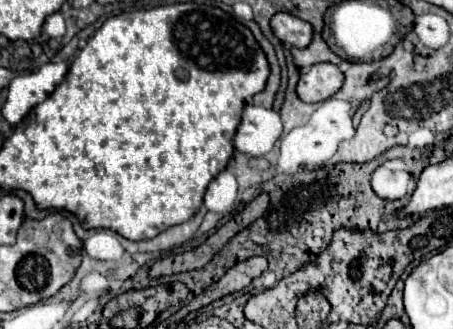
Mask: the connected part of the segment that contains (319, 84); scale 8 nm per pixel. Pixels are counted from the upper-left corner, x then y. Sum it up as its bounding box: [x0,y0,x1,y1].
[297,64,343,102]

